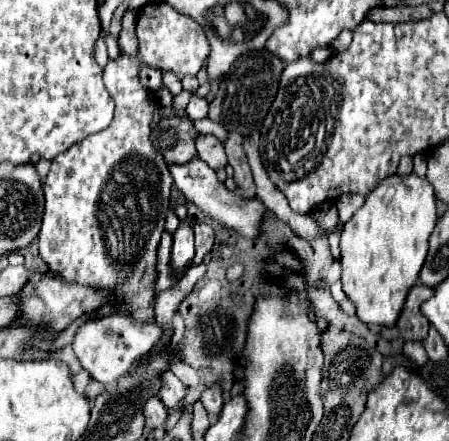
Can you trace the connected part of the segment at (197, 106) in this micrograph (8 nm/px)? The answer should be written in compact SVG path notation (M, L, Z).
M191 96L191 102L187 104L187 116L189 118L207 118L207 110L209 110L209 102L205 98L199 96Z

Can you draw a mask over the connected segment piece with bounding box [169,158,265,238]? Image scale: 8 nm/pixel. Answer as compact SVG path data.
M193 158L193 162L181 164L181 166L169 166L171 176L175 178L175 186L177 190L187 198L187 202L195 204L205 216L211 216L213 220L225 224L227 228L233 228L237 232L241 232L247 238L255 238L259 234L259 224L265 212L265 206L257 200L245 200L237 194L233 194L231 190L227 190L215 176L215 170L205 166L205 162L201 162L199 158Z

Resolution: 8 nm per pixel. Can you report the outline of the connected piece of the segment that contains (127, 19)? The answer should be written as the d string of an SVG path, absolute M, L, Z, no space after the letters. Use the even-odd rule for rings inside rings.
M127 10L123 16L123 30L119 36L119 50L121 50L121 54L135 58L137 50L139 50L137 44L139 42L135 36L135 10Z

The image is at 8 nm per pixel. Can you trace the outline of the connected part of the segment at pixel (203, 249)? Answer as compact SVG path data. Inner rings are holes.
M195 226L195 258L193 258L193 264L199 264L209 252L211 252L211 246L213 246L213 230L209 226Z

